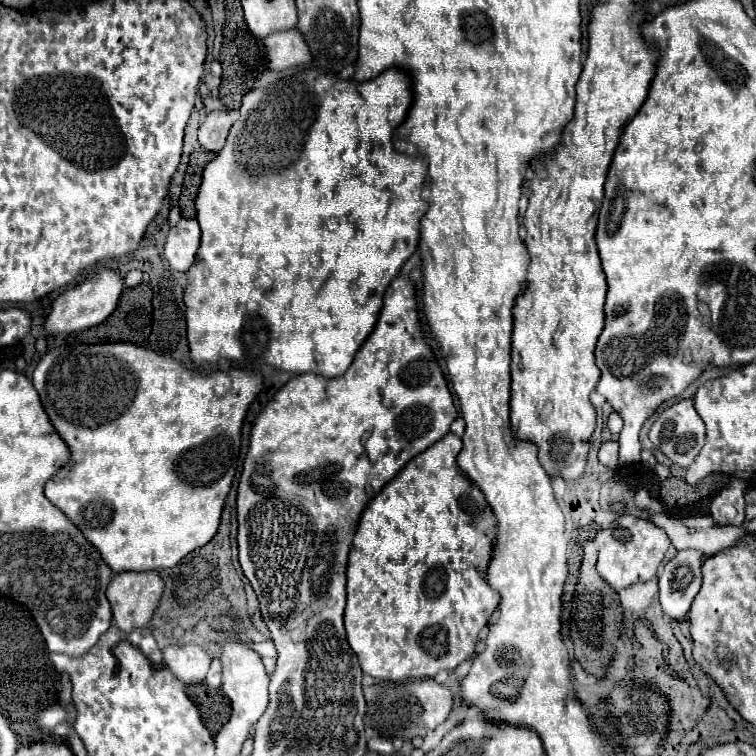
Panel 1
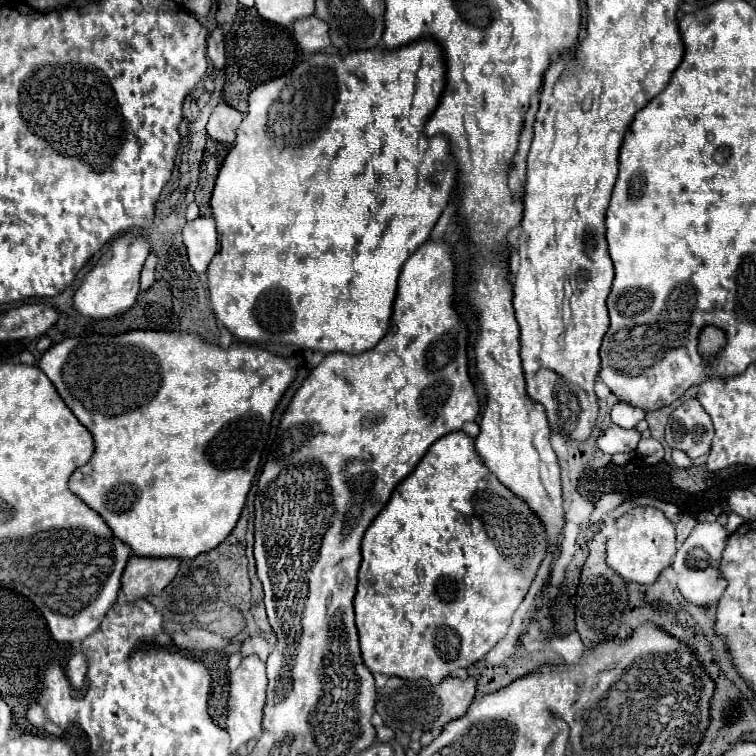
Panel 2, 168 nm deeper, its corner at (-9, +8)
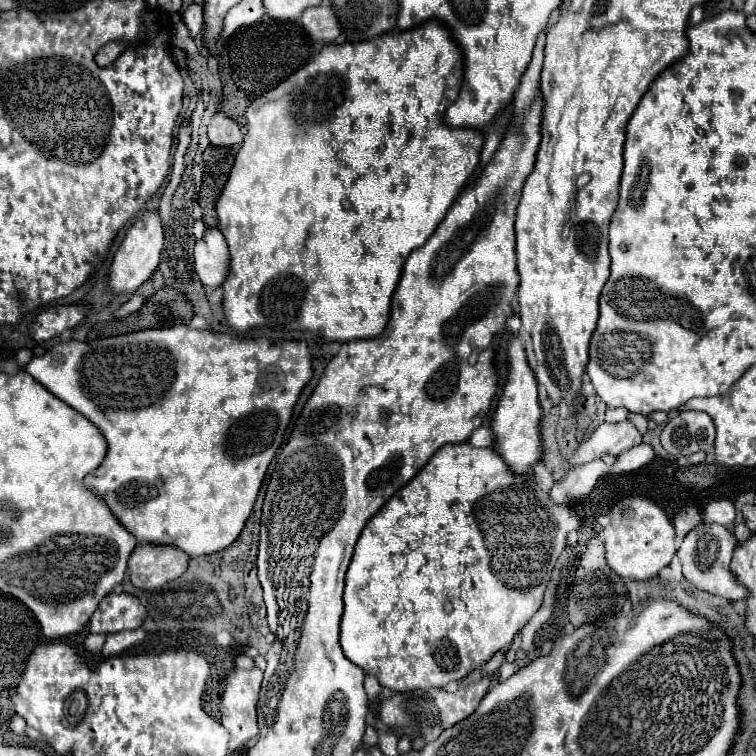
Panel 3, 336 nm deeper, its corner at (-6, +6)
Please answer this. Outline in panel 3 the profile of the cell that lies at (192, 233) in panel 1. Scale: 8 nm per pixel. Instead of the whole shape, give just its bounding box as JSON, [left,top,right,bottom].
[195,228,229,286]

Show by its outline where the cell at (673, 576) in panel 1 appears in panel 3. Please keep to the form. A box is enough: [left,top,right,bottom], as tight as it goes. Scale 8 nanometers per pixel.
[677,522,749,600]

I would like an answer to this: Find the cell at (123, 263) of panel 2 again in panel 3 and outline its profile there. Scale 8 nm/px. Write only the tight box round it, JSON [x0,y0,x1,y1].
[109,210,165,294]

